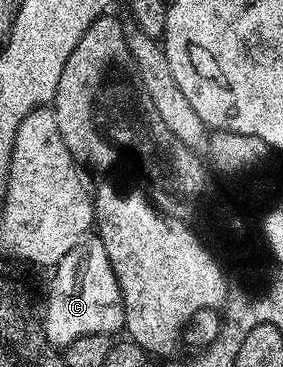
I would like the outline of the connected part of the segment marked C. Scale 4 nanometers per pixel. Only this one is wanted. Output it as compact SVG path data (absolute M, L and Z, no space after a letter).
M92 236L75 246L54 267L52 287L48 290L48 314L43 315L44 331L50 340L50 344L57 348L63 348L74 344L78 336L90 336L91 334L115 335L124 325L124 304L120 301L120 285L116 279L114 268L106 256L106 248L100 243L99 237Z

